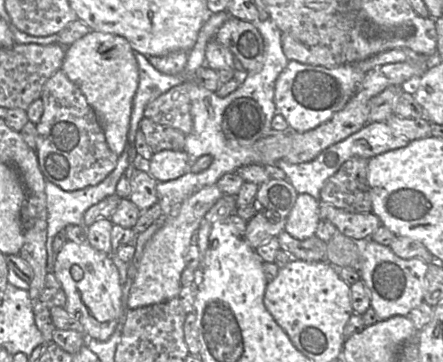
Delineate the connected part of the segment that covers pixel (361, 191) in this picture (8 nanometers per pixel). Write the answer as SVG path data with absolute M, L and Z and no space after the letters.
M353 157L327 179L320 193L320 202L332 204L350 213L372 212L368 183L369 158Z

